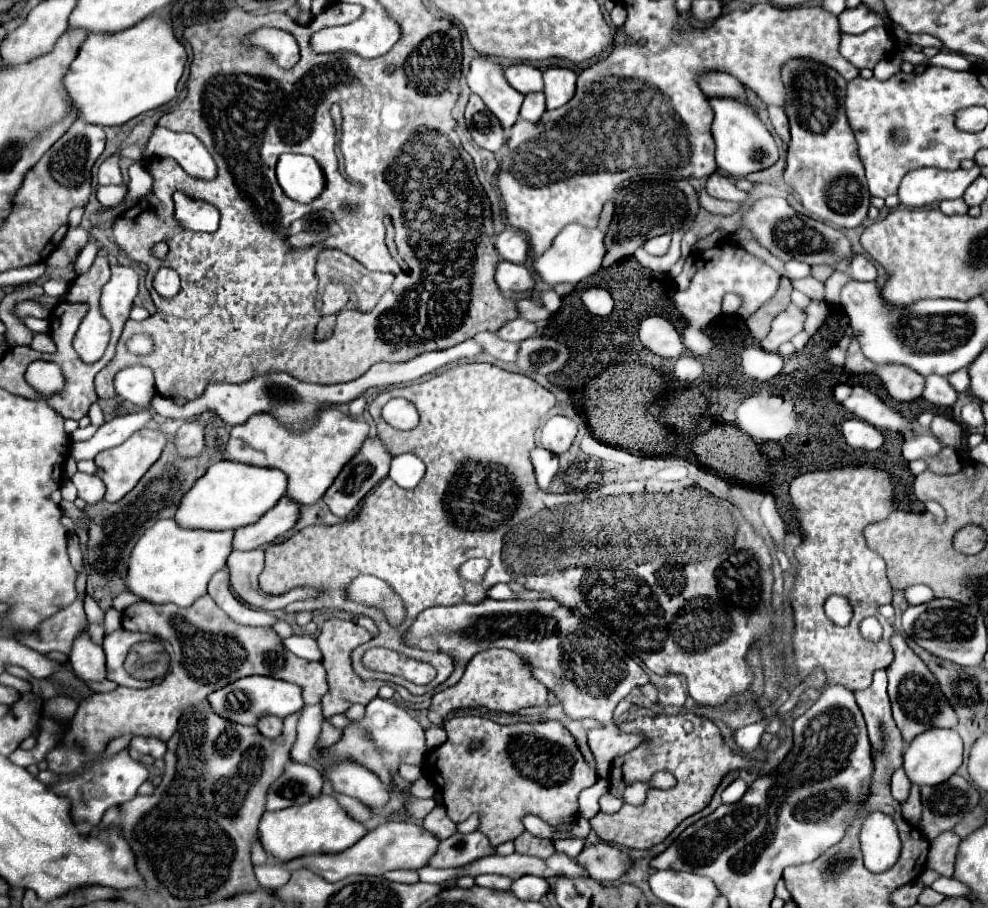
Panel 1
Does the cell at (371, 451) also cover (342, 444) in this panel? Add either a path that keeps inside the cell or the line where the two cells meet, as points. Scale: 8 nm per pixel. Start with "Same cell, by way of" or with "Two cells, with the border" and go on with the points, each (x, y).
Two cells, with the border (322, 499), (327, 489), (329, 489), (333, 481), (343, 470), (343, 467), (350, 462), (352, 456), (359, 452), (363, 441), (369, 436)

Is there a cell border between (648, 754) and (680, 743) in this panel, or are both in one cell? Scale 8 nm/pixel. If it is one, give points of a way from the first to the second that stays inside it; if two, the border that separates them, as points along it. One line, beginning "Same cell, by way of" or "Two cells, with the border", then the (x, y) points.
Same cell, by way of (664, 748)

